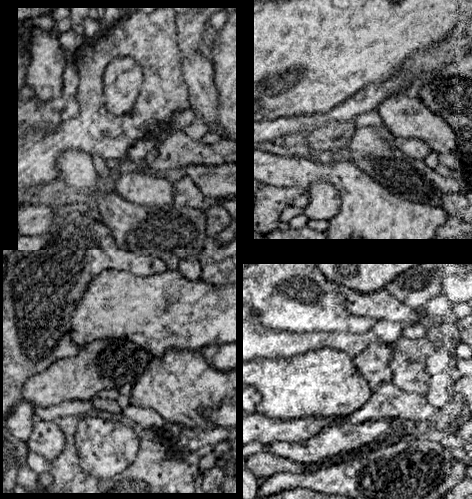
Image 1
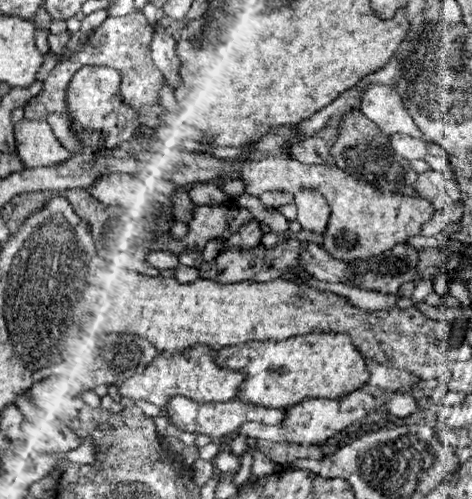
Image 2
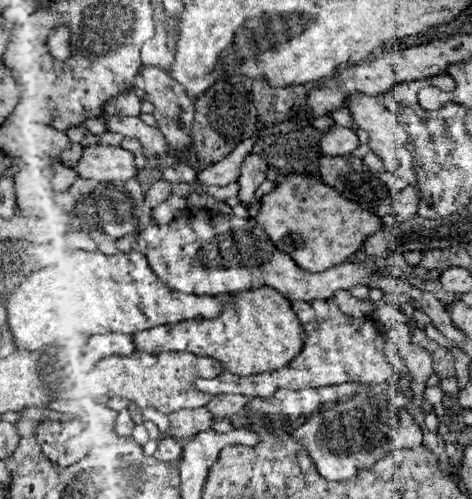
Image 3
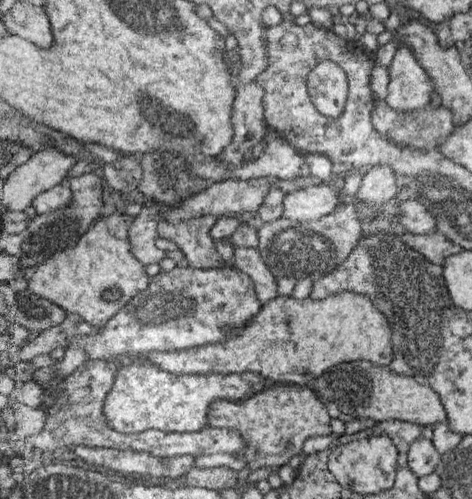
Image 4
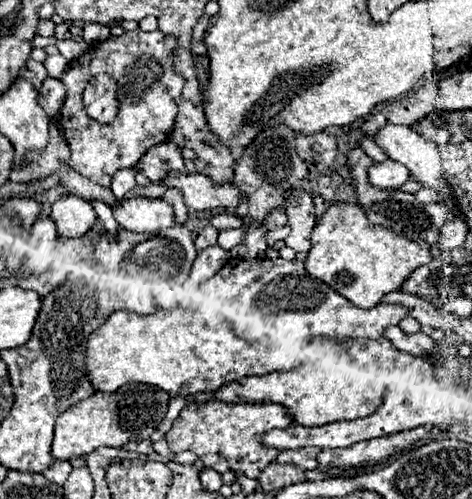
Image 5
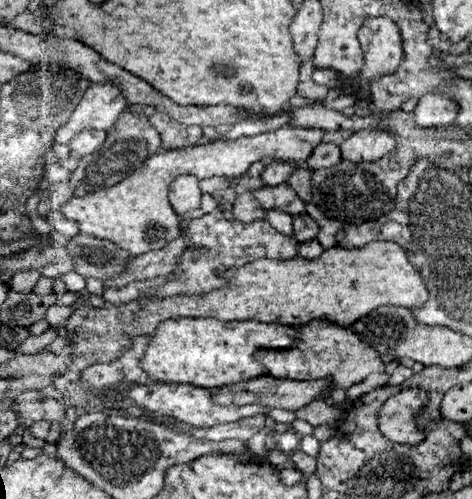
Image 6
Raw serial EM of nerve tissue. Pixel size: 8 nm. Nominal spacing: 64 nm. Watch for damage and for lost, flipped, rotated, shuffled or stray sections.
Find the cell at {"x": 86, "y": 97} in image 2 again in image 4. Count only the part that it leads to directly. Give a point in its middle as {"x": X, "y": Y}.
{"x": 327, "y": 84}

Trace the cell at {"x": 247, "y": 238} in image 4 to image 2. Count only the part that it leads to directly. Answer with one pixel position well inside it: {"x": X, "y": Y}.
{"x": 185, "y": 206}

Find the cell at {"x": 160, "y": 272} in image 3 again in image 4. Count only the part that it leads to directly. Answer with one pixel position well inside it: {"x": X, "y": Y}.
{"x": 185, "y": 308}

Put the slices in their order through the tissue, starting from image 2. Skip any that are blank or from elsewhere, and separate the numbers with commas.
2, 6, 1, 4, 5, 3

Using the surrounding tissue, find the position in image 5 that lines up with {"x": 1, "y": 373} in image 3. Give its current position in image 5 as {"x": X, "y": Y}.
{"x": 75, "y": 419}

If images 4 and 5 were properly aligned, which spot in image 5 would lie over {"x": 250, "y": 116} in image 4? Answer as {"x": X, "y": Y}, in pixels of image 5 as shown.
{"x": 182, "y": 118}

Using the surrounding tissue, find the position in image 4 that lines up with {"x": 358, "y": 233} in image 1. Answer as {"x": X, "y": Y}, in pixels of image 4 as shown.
{"x": 110, "y": 280}

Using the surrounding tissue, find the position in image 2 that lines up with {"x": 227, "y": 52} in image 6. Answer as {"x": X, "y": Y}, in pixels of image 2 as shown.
{"x": 257, "y": 69}

